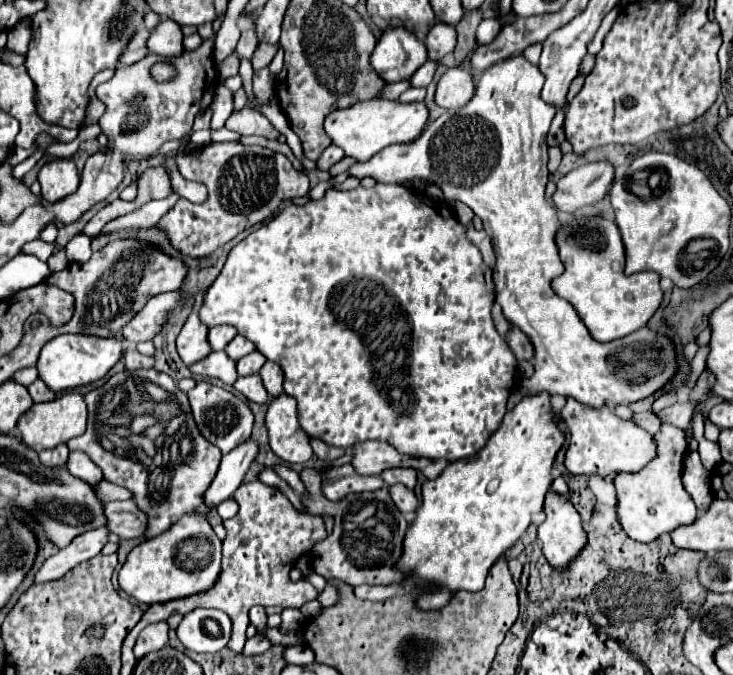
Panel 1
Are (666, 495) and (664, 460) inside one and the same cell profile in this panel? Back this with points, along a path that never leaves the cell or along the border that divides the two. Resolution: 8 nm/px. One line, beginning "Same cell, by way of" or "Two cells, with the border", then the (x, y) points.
Same cell, by way of (663, 478)

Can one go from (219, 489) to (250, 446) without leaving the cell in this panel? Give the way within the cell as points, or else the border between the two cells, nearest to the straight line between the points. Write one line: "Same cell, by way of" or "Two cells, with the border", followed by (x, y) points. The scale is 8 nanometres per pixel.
Same cell, by way of (245, 447)

